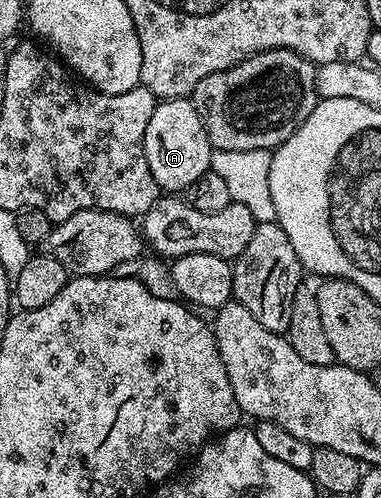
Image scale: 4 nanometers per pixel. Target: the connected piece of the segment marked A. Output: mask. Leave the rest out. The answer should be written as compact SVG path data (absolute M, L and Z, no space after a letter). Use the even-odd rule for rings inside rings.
M189 98L157 103L151 122L147 122L144 145L151 178L155 178L158 189L165 194L184 194L191 182L203 178L203 174L210 171L209 163L215 151L203 126L203 118L199 118Z

